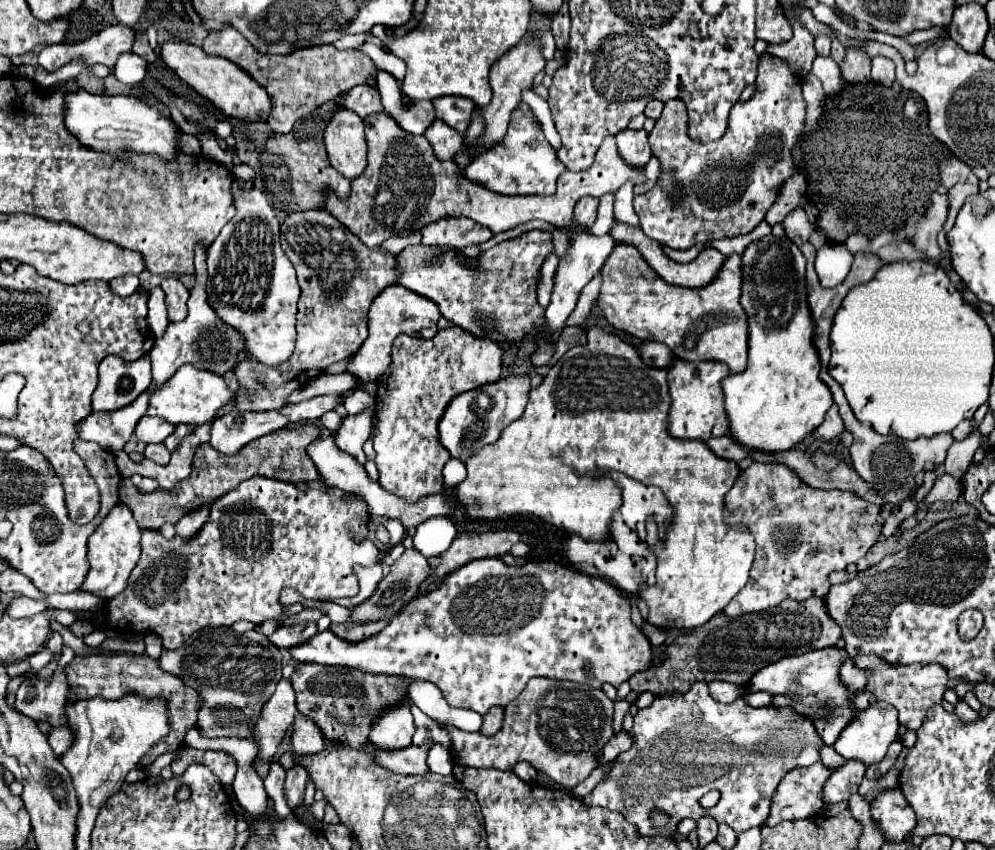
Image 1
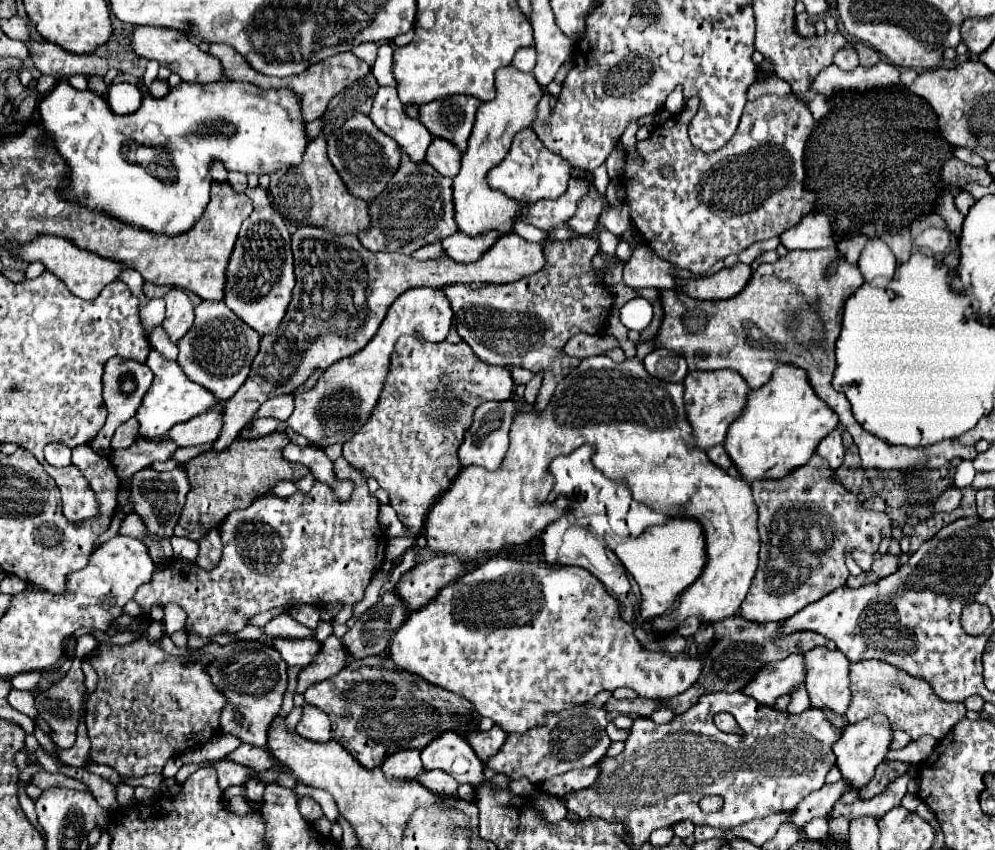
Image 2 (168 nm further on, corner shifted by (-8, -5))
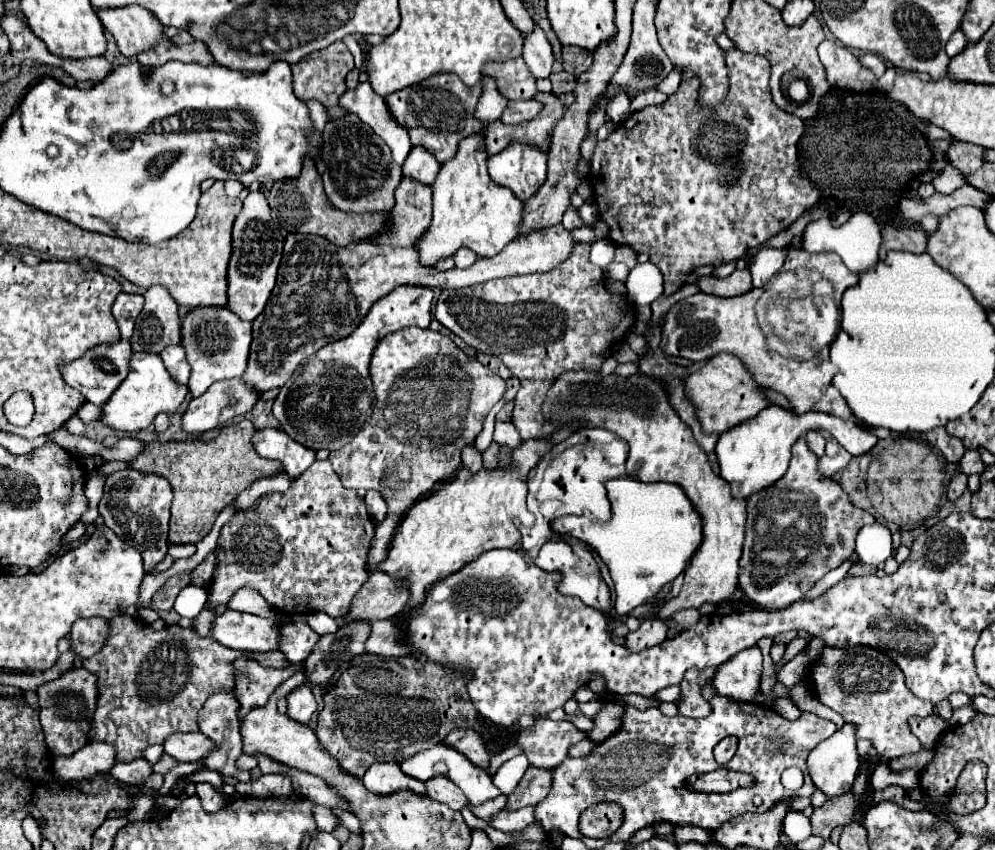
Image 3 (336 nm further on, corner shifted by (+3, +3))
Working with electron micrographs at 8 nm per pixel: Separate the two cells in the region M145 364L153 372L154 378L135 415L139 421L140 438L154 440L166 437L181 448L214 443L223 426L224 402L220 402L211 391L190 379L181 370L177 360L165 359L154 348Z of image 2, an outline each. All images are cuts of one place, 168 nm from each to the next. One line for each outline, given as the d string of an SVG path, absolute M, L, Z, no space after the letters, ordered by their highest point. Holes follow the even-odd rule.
M152 348L145 364L153 372L154 378L151 388L145 393L143 402L135 415L139 421L140 438L162 439L171 427L178 426L179 423L190 422L190 419L204 414L218 403L219 400L211 391L195 383L181 370L177 360L165 359Z
M218 401L211 410L190 419L190 422L179 423L178 426L171 427L165 437L181 448L212 444L222 429L223 412L224 402Z

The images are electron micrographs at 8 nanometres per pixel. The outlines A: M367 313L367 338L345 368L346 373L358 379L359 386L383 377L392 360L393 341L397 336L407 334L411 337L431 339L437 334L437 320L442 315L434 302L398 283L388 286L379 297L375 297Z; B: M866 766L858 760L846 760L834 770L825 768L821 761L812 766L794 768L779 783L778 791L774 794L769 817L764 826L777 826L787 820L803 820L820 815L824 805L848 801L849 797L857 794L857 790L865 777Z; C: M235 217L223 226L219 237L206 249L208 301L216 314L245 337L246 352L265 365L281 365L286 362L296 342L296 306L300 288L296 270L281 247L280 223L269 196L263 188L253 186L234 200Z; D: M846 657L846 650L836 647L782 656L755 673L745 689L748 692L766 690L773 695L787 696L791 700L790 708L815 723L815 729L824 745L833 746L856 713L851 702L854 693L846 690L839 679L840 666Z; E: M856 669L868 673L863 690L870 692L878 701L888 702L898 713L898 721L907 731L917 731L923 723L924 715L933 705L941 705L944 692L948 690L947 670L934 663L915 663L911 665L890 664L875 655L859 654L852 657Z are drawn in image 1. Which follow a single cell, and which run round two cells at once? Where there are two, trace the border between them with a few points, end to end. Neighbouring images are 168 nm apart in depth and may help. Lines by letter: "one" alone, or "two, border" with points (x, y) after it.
A: one
B: two, border (832, 770), (824, 780), (819, 793), (819, 797), (824, 804)
C: one
D: one
E: one

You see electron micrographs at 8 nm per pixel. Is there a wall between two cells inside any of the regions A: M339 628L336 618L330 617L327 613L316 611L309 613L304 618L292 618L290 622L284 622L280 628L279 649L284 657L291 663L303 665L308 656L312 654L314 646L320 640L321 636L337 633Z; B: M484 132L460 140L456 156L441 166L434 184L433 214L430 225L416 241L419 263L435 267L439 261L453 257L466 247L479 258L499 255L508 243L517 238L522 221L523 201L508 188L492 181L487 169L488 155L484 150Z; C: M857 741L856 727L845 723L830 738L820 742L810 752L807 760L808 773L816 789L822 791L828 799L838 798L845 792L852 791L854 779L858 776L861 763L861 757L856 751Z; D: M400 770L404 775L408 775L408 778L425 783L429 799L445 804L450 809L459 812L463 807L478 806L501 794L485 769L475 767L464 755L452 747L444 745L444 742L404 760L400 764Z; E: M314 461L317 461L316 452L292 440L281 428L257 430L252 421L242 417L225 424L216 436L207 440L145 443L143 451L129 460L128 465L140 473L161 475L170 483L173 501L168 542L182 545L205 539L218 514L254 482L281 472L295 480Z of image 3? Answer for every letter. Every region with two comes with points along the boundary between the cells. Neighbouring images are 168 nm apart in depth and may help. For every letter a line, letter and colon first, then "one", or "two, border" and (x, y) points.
A: two, border (302, 618), (314, 631), (321, 635)
B: one
C: one
D: two, border (426, 784), (432, 777), (438, 775), (449, 778), (462, 791), (469, 805)
E: two, border (256, 429), (250, 438), (251, 446), (261, 456), (277, 460), (281, 464), (283, 471)

